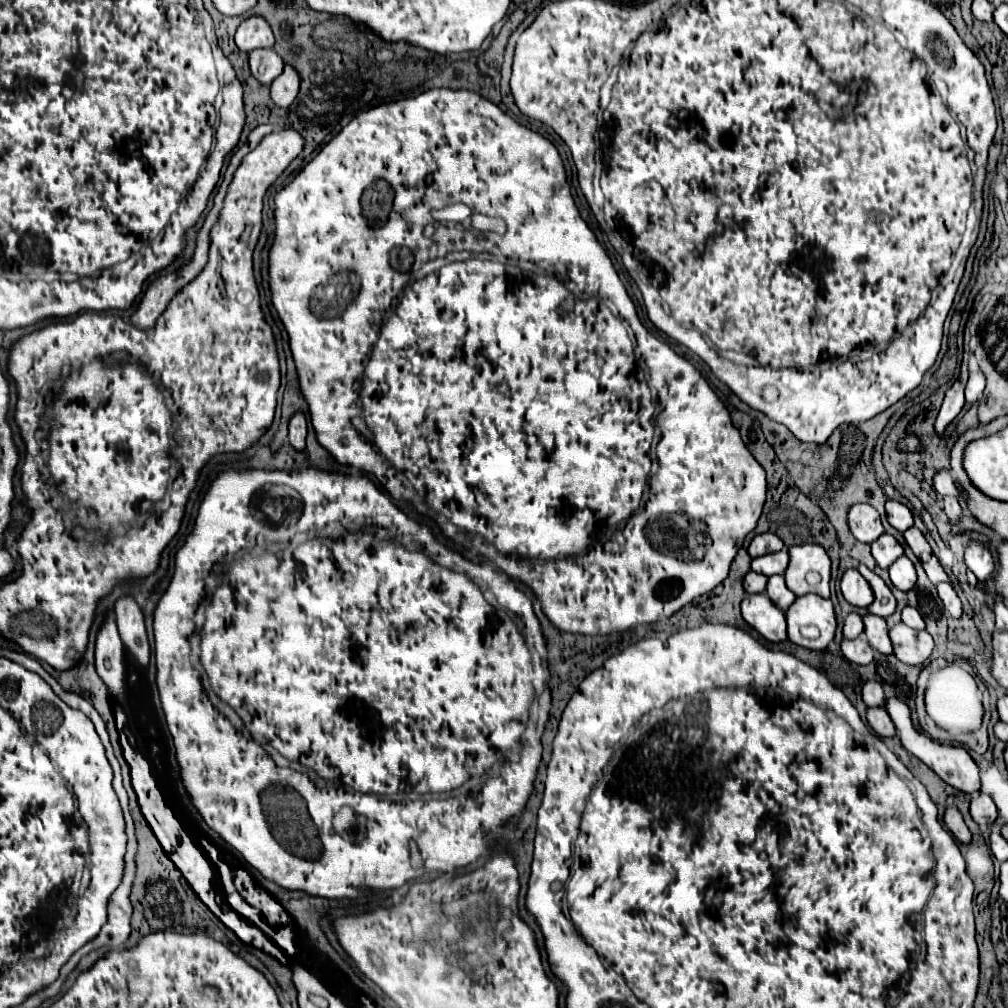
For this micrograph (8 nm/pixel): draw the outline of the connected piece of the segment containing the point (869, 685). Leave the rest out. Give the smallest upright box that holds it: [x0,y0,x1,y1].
[862,680,884,706]

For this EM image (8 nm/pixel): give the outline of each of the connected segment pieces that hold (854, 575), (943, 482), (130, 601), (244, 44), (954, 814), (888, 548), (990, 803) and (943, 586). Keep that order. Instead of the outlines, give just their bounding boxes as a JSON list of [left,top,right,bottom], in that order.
[[840,568,872,608],[934,468,958,496],[114,596,150,666],[236,16,274,52],[944,806,972,844],[870,534,904,570],[970,794,998,826],[936,582,962,618]]

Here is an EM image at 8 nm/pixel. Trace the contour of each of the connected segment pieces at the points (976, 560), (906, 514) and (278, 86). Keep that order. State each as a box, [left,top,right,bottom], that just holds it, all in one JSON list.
[[964,540,996,582],[886,500,914,532],[270,64,300,108]]

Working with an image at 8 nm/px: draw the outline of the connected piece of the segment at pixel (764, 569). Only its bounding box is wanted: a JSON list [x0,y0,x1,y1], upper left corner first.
[752,548,788,576]

